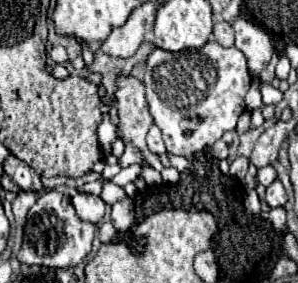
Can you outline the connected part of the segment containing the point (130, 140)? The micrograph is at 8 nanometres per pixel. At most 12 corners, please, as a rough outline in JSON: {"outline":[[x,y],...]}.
{"outline":[[116,76],[120,166],[162,170],[146,146],[152,118],[142,80]]}

